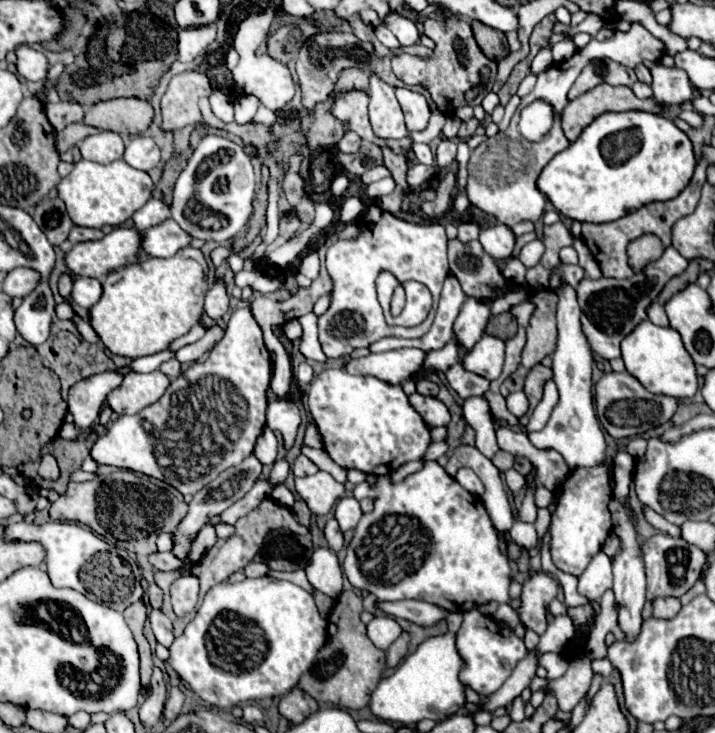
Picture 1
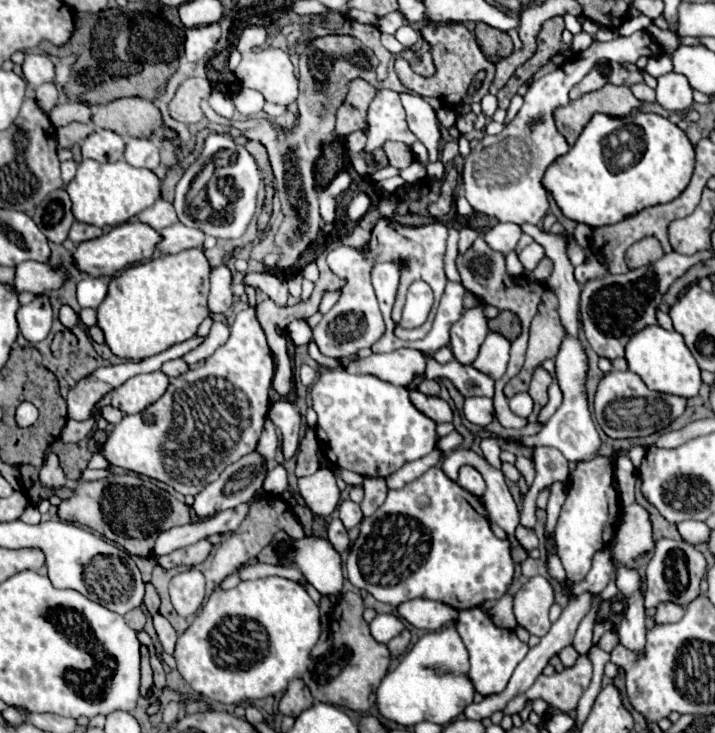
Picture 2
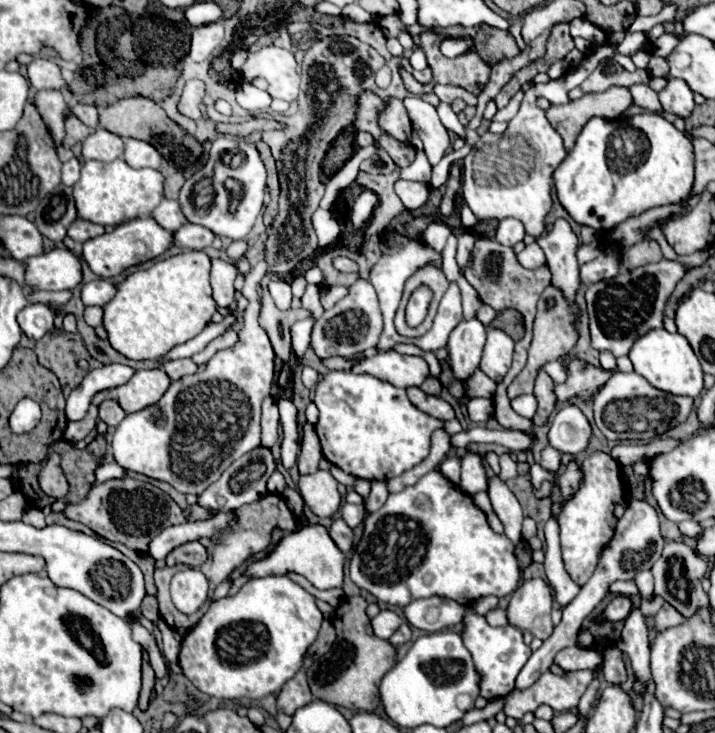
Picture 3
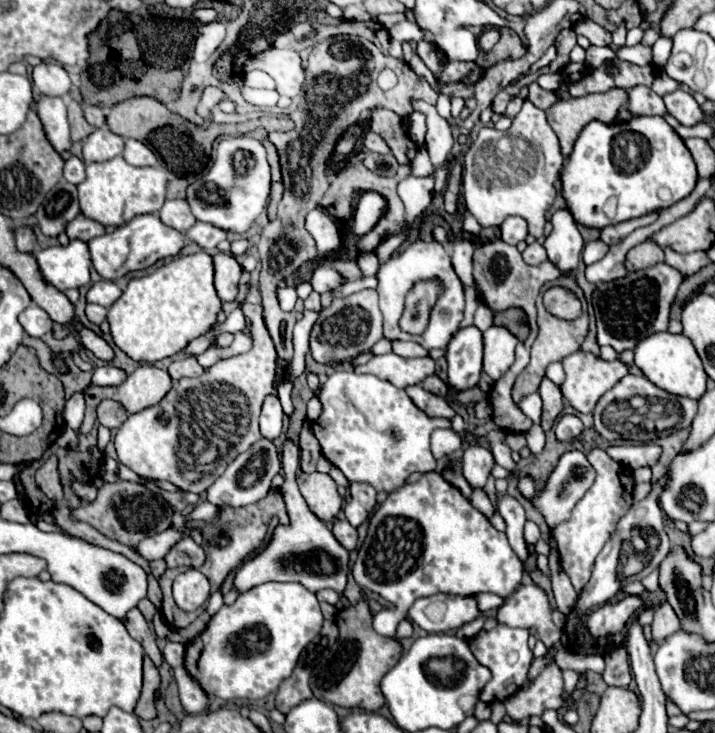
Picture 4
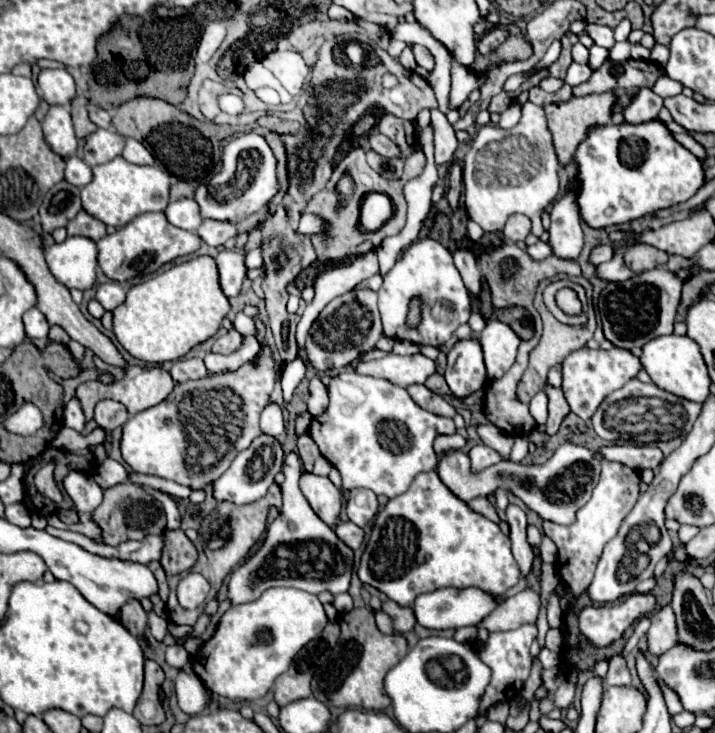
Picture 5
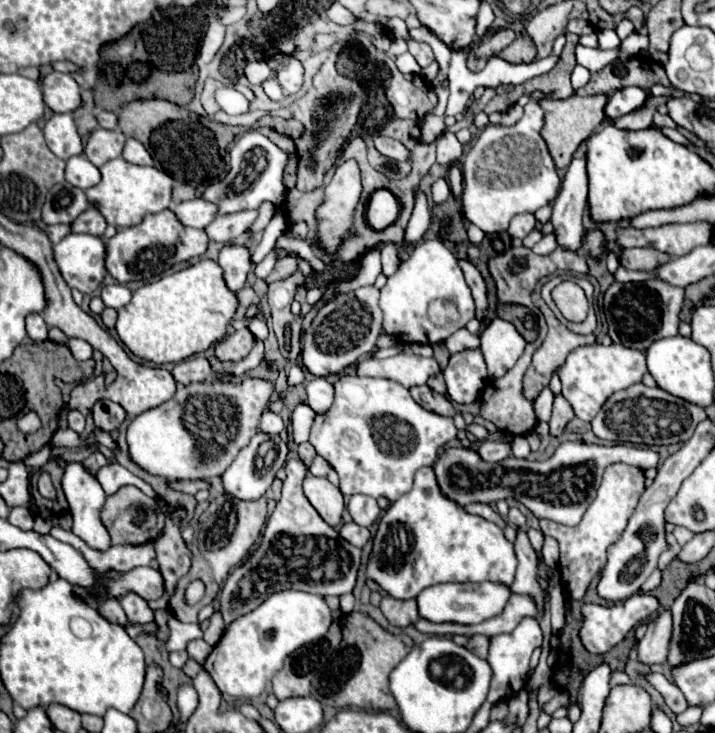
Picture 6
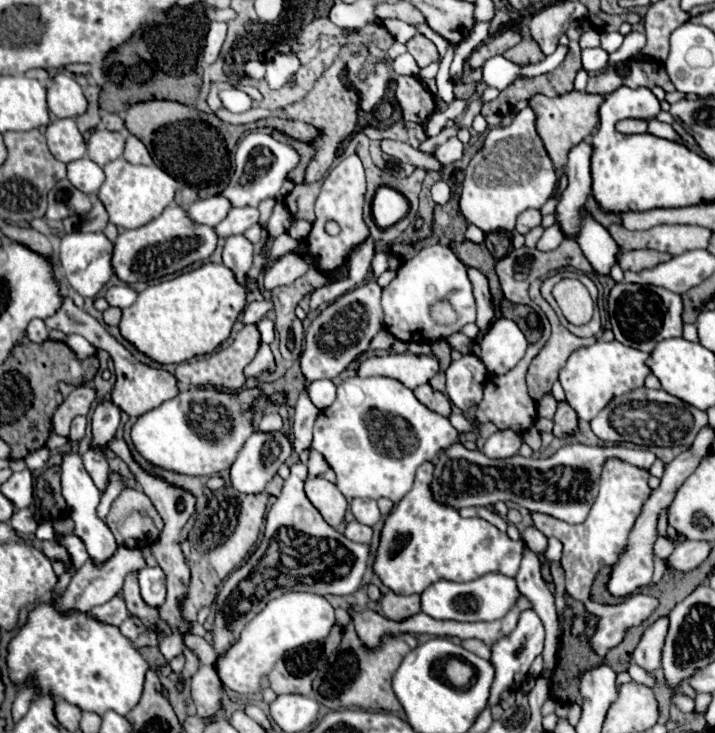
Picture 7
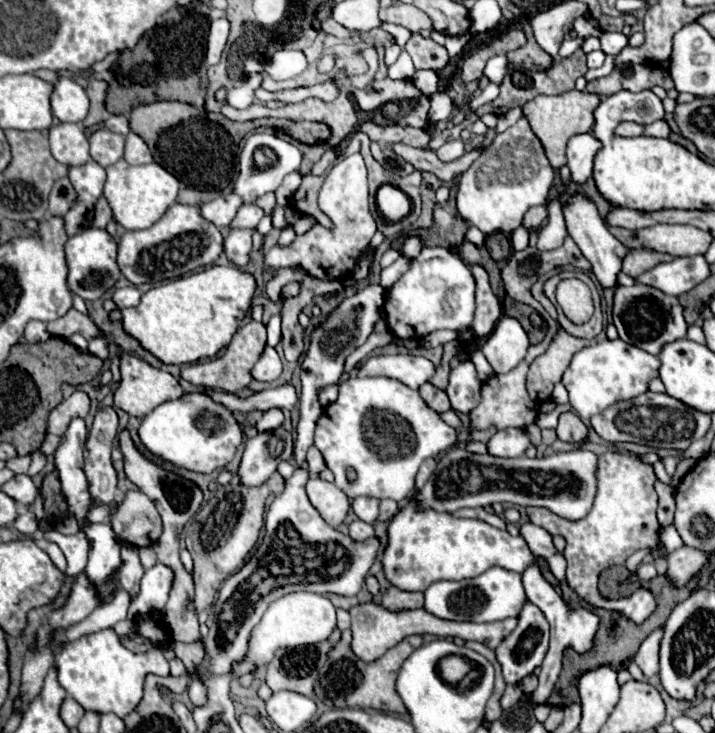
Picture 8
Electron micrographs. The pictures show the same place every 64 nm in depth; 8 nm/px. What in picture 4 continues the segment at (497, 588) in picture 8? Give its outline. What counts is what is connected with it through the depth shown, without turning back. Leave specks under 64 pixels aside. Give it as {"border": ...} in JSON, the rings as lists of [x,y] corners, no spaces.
{"border":[[[434,594],[416,600],[408,614],[426,632],[448,632],[476,620],[482,612],[478,610],[476,596]]]}

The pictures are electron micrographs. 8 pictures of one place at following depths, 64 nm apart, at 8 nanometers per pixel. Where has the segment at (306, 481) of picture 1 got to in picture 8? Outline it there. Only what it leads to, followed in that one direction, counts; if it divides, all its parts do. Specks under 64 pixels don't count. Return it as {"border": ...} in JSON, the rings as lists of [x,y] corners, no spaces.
{"border":[[[314,476],[306,484],[306,494],[326,524],[338,528],[344,522],[350,502],[348,496],[340,488],[336,488],[336,484],[324,482],[318,476]]]}

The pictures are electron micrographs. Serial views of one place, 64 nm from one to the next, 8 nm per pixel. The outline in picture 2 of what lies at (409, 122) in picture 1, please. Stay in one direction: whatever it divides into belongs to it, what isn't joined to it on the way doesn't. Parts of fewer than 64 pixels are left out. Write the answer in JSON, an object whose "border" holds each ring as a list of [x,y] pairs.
{"border":[[[400,94],[408,114],[408,126],[412,132],[436,132],[438,118],[434,108],[418,94]]]}

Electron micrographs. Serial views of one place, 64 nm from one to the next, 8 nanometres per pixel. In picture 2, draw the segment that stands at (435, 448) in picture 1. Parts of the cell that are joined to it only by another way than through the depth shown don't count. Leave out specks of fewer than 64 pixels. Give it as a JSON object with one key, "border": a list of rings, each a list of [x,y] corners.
{"border":[[[452,432],[452,434],[448,434],[448,436],[444,436],[444,438],[440,438],[440,442],[438,442],[438,446],[440,446],[440,450],[442,450],[444,454],[450,454],[452,450],[456,450],[456,448],[460,448],[460,446],[462,446],[462,442],[464,442],[464,438],[462,438],[462,434],[460,434],[460,432]]]}

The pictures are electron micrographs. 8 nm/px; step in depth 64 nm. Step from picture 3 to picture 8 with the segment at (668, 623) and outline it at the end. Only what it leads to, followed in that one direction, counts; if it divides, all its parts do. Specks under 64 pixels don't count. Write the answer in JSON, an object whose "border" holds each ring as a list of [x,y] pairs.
{"border":[[[662,628],[654,630],[638,648],[634,662],[638,664],[638,668],[644,672],[646,678],[658,674],[658,646],[660,646],[660,638],[662,638]]]}

